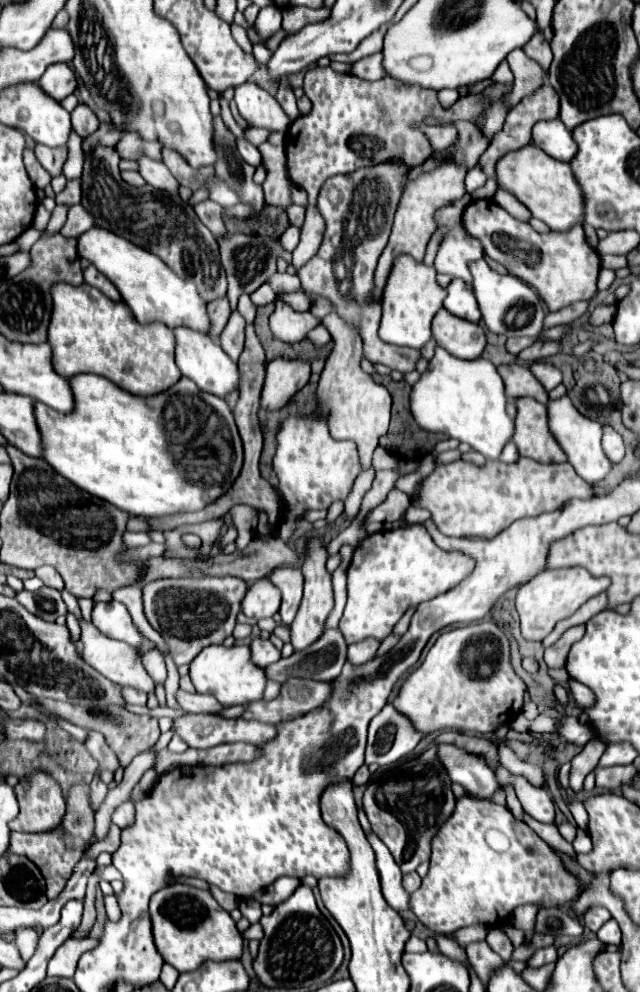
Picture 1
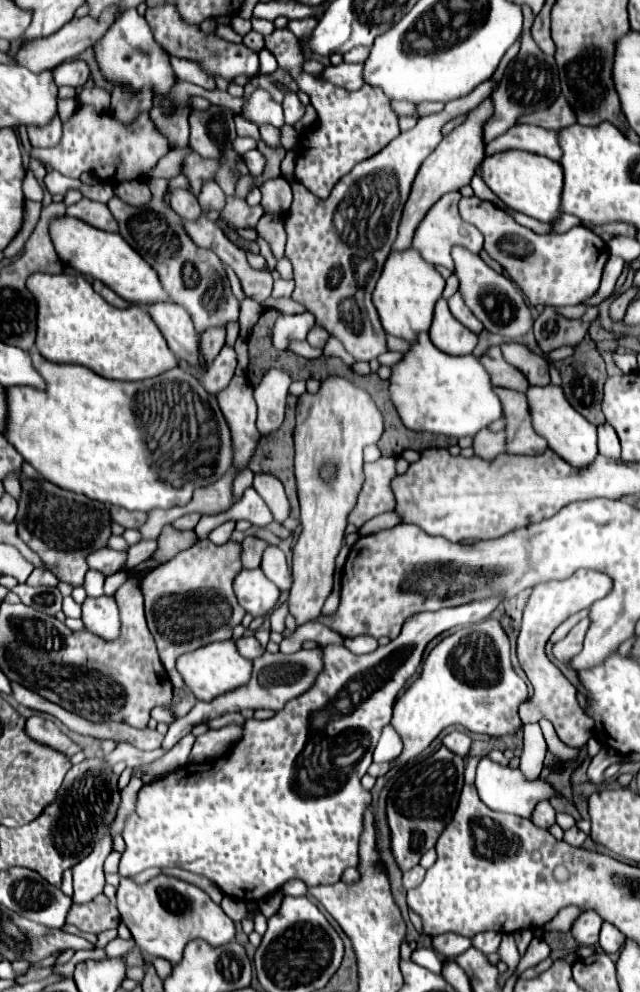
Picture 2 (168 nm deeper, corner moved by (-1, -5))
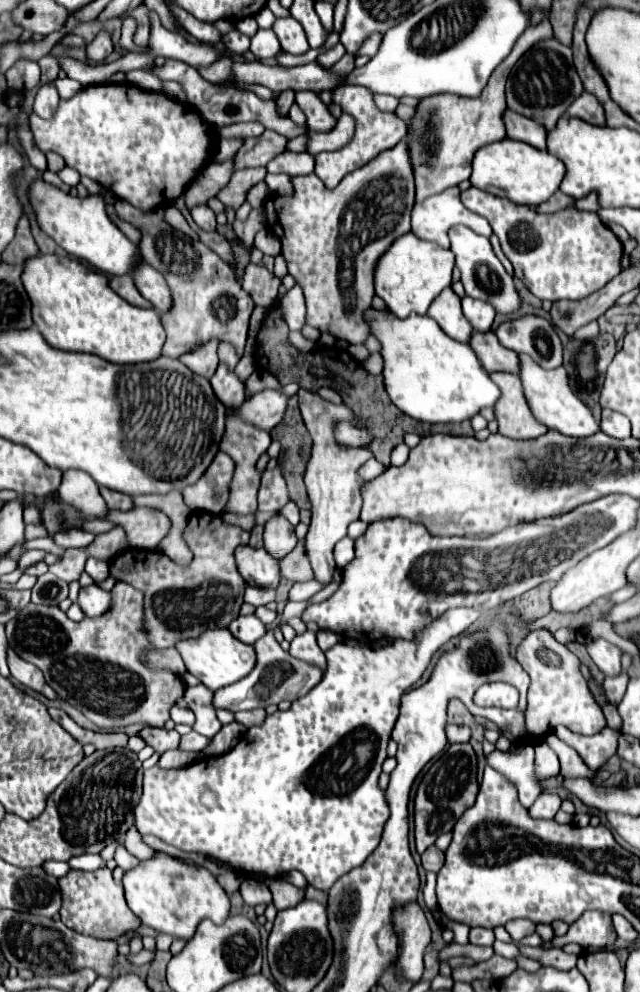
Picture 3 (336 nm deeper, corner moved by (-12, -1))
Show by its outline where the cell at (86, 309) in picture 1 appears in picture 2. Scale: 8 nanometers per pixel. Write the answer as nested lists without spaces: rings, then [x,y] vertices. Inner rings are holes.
[[[33,273],[27,281],[37,301],[35,349],[53,363],[89,367],[107,379],[141,381],[177,367],[177,357],[167,347],[161,331],[143,307],[117,309],[101,299],[83,275]]]

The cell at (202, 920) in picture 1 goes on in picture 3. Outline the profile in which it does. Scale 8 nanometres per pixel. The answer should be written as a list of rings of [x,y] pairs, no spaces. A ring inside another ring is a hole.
[[[156,853],[154,859],[142,861],[138,867],[126,871],[124,891],[128,907],[142,921],[142,925],[174,939],[190,941],[200,921],[210,919],[216,925],[222,925],[230,917],[230,899],[208,869],[172,859],[164,853]]]

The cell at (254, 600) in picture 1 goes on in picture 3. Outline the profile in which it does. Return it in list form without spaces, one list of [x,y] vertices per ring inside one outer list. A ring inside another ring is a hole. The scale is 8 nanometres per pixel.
[[[236,549],[236,563],[242,579],[248,585],[276,589],[280,585],[280,567],[278,561],[268,555],[264,549]]]

